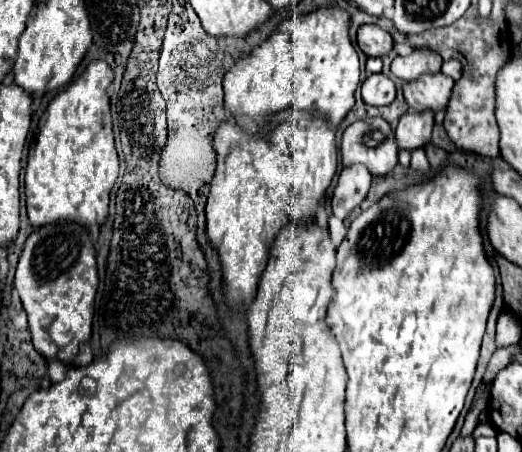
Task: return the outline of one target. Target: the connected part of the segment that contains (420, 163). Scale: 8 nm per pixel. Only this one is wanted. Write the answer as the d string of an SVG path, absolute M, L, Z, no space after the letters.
M416 149L416 151L412 153L410 165L412 165L412 169L416 169L416 171L420 171L420 173L428 173L428 171L430 171L430 165L428 165L428 159L426 159L424 149Z

